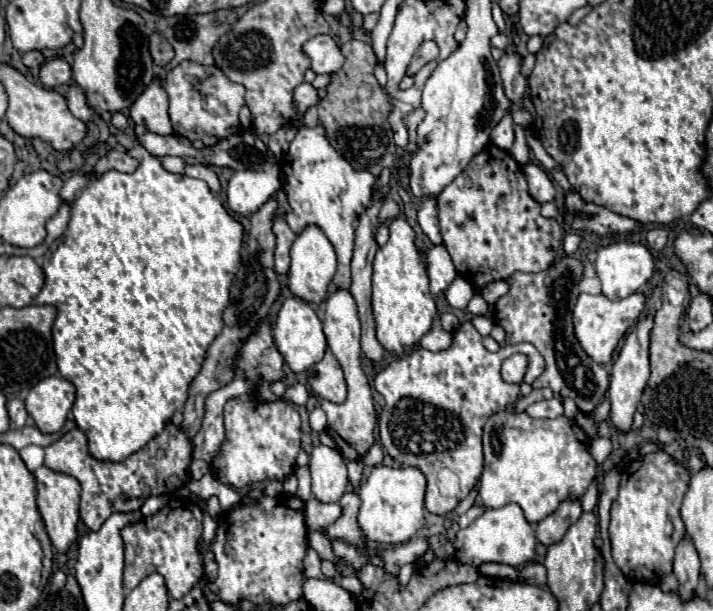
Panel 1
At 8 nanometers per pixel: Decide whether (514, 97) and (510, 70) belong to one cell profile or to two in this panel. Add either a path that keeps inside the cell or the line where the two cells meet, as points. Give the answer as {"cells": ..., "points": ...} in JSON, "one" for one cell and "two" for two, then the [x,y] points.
{"cells":"one","points":[[511,95],[509,88]]}

